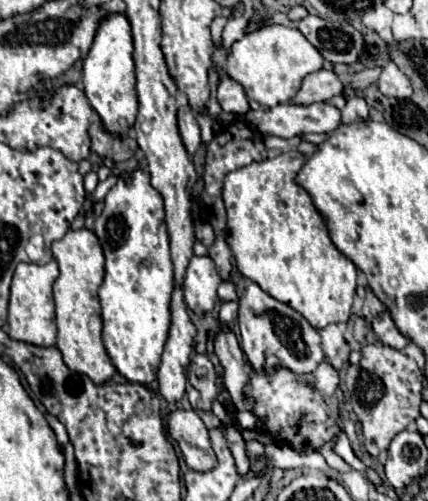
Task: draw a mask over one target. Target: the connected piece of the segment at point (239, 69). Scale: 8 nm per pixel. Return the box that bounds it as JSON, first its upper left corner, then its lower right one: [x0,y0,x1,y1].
[224,23,324,107]

